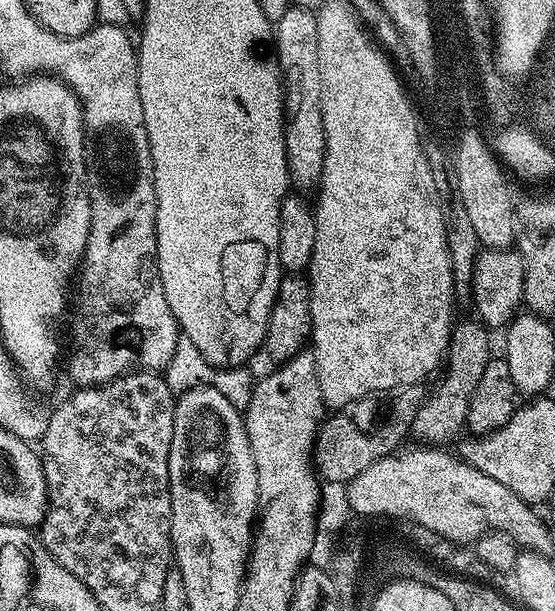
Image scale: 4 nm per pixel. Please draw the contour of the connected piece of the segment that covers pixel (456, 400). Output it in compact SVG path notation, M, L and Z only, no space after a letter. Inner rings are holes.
M478 320L472 322L456 321L451 327L451 343L447 345L445 362L447 366L442 371L443 379L435 386L435 391L428 393L423 399L421 412L413 416L410 437L416 438L416 443L427 448L443 448L459 433L464 433L467 424L467 413L473 392L477 384L481 384L481 376L485 376L487 363L493 357L491 342L487 339L488 327Z

